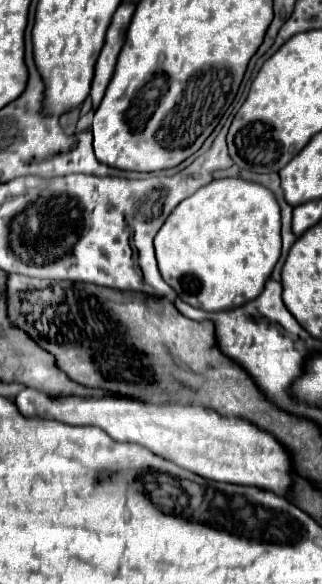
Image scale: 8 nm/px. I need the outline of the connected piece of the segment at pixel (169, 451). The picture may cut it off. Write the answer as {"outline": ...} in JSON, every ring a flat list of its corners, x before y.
{"outline":[[24,388,16,406,24,416,42,416,48,420,60,420,66,424,88,424,106,430,114,440,134,442,164,454,174,464,202,474,216,482,234,482,242,486,262,486,284,496,290,486,290,454,282,450,276,438,270,438,258,426,242,420,222,418,210,410,198,406,154,406,120,396,106,398,48,398,42,392]]}

